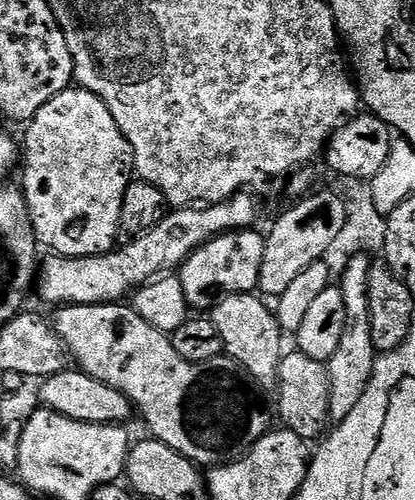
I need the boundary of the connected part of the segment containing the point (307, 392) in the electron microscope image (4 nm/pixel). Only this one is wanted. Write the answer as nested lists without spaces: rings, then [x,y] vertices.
[[[299,351],[285,352],[280,359],[274,392],[280,408],[278,421],[283,428],[294,431],[294,435],[309,443],[325,436],[330,425],[330,375],[325,362],[310,359],[310,355],[302,355]]]

